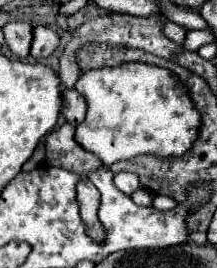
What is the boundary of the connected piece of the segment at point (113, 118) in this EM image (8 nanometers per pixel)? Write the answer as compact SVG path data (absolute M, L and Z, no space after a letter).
M146 63L92 69L76 81L76 89L88 101L86 119L76 127L76 143L96 155L106 167L142 153L180 157L198 137L198 111L168 69Z

